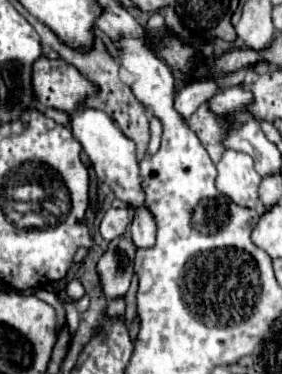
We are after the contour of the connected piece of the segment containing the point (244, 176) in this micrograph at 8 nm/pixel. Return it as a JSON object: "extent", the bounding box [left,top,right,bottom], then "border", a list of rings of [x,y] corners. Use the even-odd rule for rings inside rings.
{"extent":[216,149,262,209],"border":[[[226,149],[220,161],[216,163],[216,169],[218,169],[216,189],[222,195],[228,195],[240,207],[250,207],[250,209],[260,207],[258,185],[262,177],[254,171],[250,155]]]}

